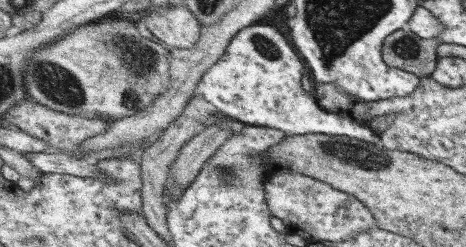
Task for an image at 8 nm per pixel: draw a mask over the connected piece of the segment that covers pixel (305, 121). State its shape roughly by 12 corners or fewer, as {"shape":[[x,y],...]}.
{"shape":[[272,26],[238,30],[192,98],[240,126],[376,144],[320,110]]}

